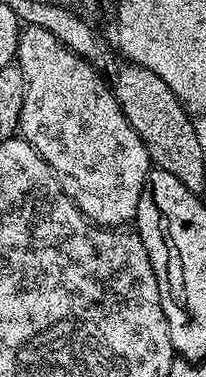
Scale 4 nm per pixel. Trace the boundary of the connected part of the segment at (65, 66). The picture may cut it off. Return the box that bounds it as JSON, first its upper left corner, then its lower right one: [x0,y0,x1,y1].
[16,27,150,230]

